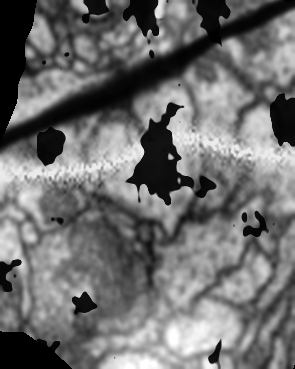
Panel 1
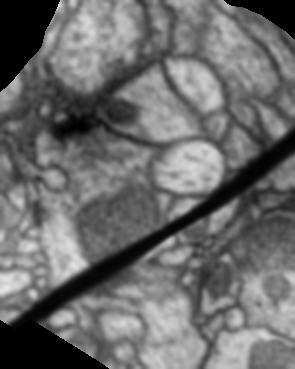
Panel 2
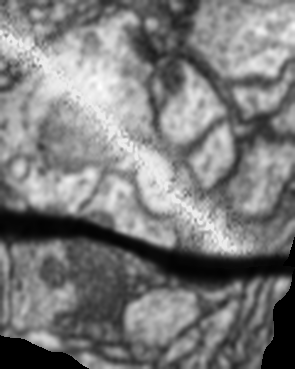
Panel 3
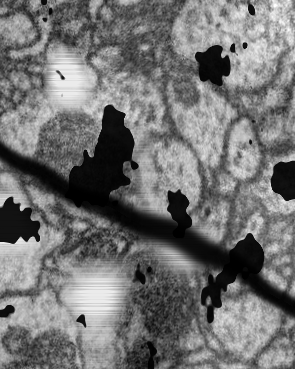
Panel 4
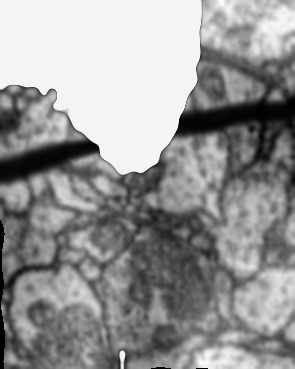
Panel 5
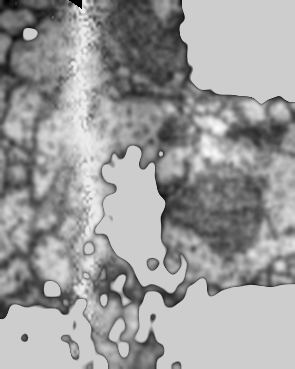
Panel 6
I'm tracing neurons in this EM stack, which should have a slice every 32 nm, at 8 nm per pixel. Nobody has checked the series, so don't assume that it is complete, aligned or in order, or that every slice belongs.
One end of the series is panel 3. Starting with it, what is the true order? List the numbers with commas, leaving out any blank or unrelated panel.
3, 2, 4, 5, 6, 1

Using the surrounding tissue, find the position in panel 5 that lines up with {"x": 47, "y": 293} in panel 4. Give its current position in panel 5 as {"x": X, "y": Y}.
{"x": 66, "y": 268}

